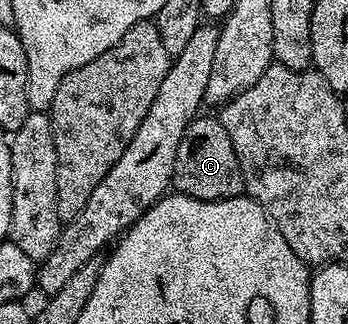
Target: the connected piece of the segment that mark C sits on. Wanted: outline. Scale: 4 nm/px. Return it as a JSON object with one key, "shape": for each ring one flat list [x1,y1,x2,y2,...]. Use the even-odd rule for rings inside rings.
{"shape":[[197,116,193,119,189,128,185,128,185,136,181,136,181,144,177,148,177,156,173,164,171,186,178,193,197,200,216,202,240,197,245,187,241,164,233,148,233,140,229,140,229,132,225,132,218,117,203,117]]}

